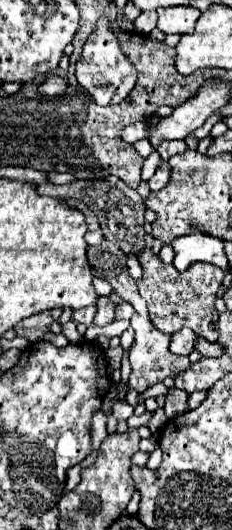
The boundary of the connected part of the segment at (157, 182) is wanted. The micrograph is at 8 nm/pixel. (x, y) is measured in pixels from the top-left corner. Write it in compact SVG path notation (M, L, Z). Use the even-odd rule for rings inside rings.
M163 162L157 172L153 174L153 178L149 180L149 186L151 190L163 190L167 184L169 184L169 176L171 176L171 166L167 162Z

